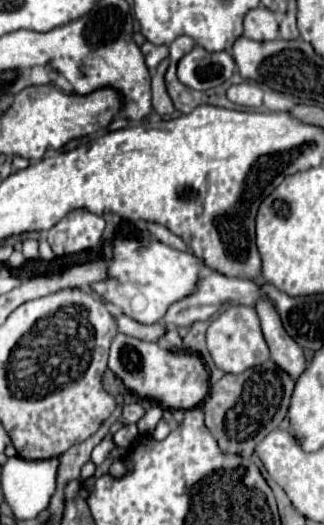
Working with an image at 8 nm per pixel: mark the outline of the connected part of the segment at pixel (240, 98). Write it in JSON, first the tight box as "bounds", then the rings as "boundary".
{"bounds":[227,82,263,108],"boundary":[[[243,82],[243,84],[231,86],[231,88],[227,90],[227,98],[229,98],[233,104],[239,104],[239,106],[259,108],[259,106],[263,104],[263,90],[261,90],[257,84]]]}

